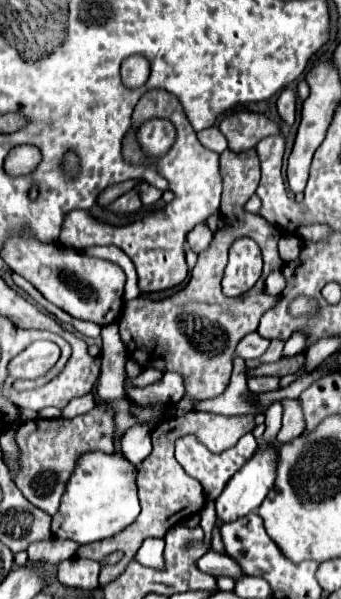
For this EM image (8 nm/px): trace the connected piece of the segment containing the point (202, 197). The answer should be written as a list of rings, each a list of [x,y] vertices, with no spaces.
[[[167,90],[145,92],[135,106],[133,124],[139,126],[149,118],[167,118],[177,128],[177,140],[173,148],[169,150],[167,156],[159,160],[159,172],[161,176],[167,178],[169,190],[175,194],[175,200],[167,204],[161,212],[145,216],[145,222],[137,220],[127,226],[111,226],[97,220],[89,210],[73,210],[65,216],[59,238],[61,244],[69,244],[75,250],[85,250],[103,244],[119,246],[133,260],[137,268],[141,292],[167,290],[171,286],[181,284],[187,278],[189,268],[185,262],[185,248],[183,248],[185,236],[195,224],[205,222],[211,215],[220,212],[223,191],[222,177],[219,174],[219,154],[201,146],[191,122],[185,118],[185,112],[177,96],[169,94]]]

